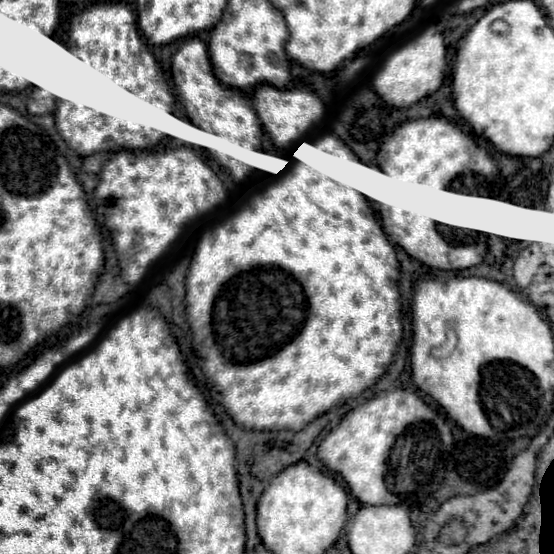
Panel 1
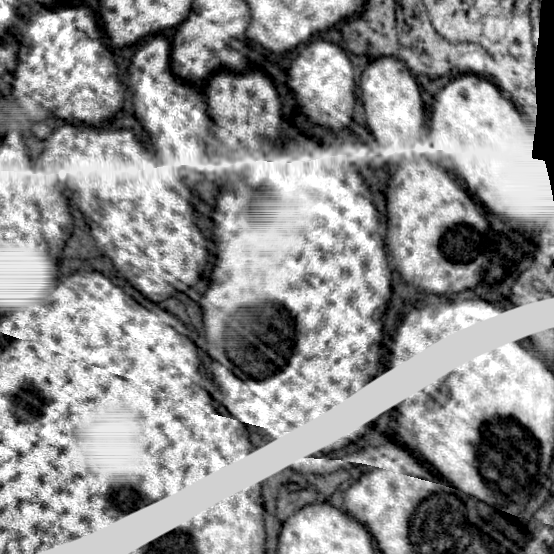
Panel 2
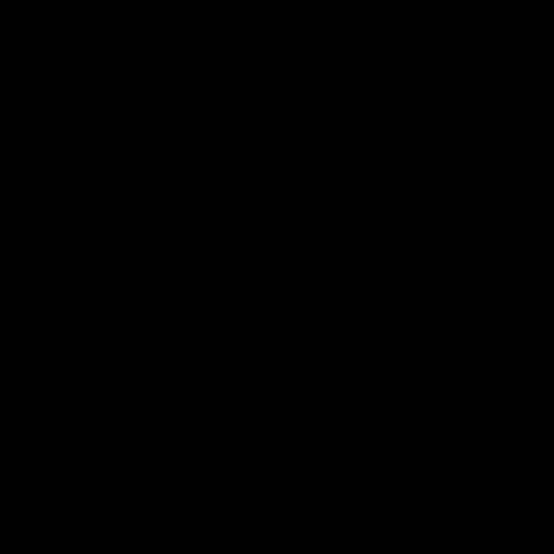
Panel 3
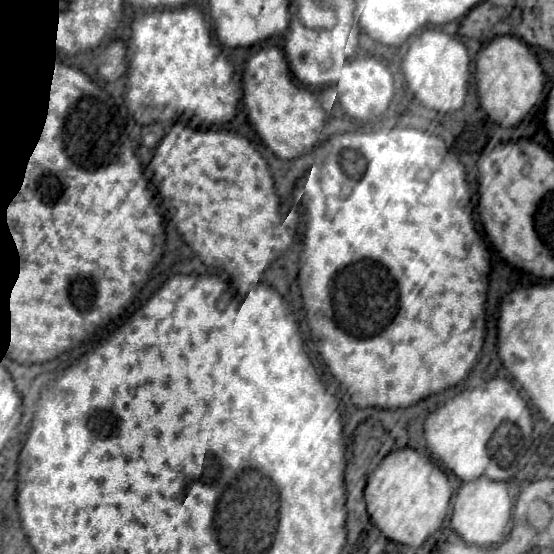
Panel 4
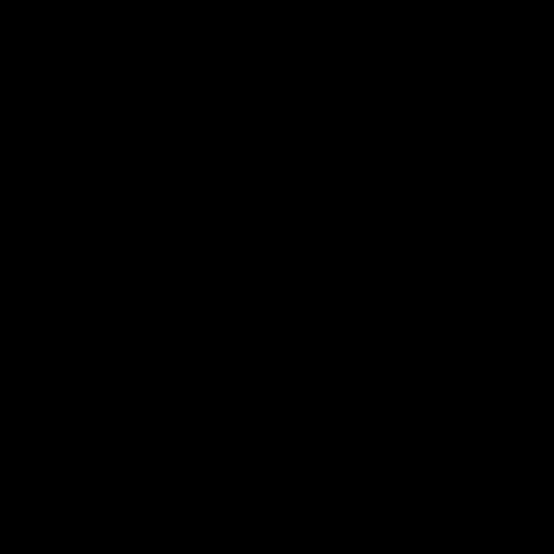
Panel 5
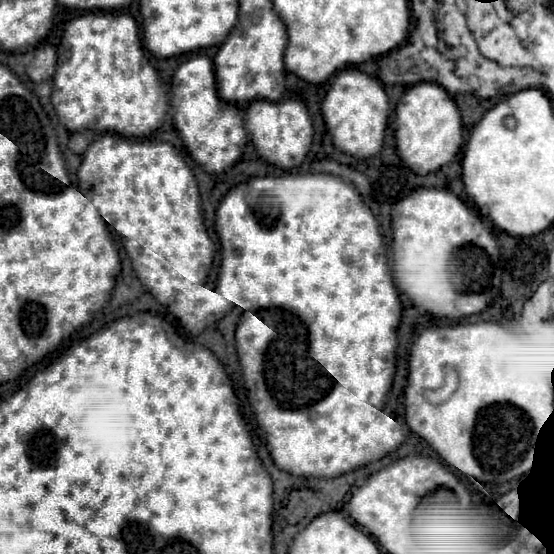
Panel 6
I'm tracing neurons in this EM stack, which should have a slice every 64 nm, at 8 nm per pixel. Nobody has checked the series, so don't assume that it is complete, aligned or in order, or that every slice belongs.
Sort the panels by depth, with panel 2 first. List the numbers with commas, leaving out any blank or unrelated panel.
2, 1, 6, 4

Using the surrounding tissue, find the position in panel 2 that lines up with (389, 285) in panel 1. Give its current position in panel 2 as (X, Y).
(373, 319)

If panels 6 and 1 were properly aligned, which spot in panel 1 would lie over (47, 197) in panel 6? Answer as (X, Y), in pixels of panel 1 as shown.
(30, 196)

